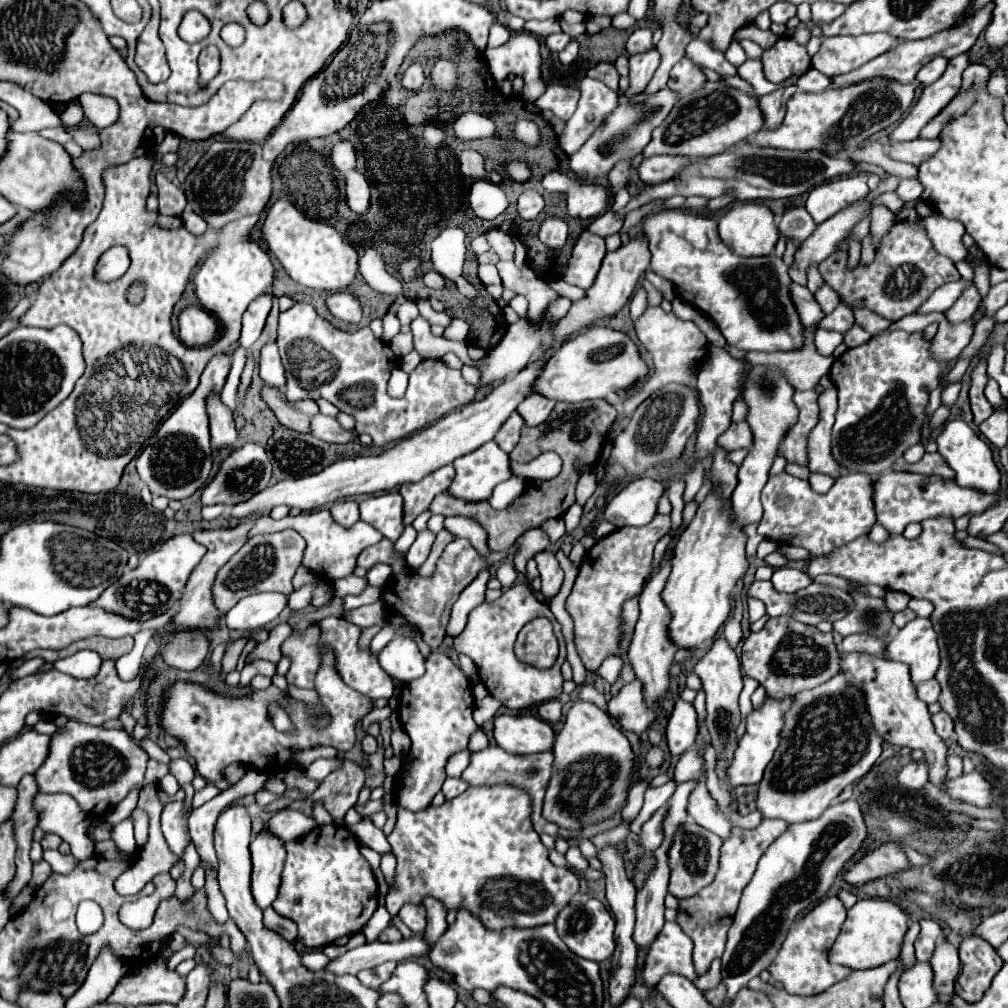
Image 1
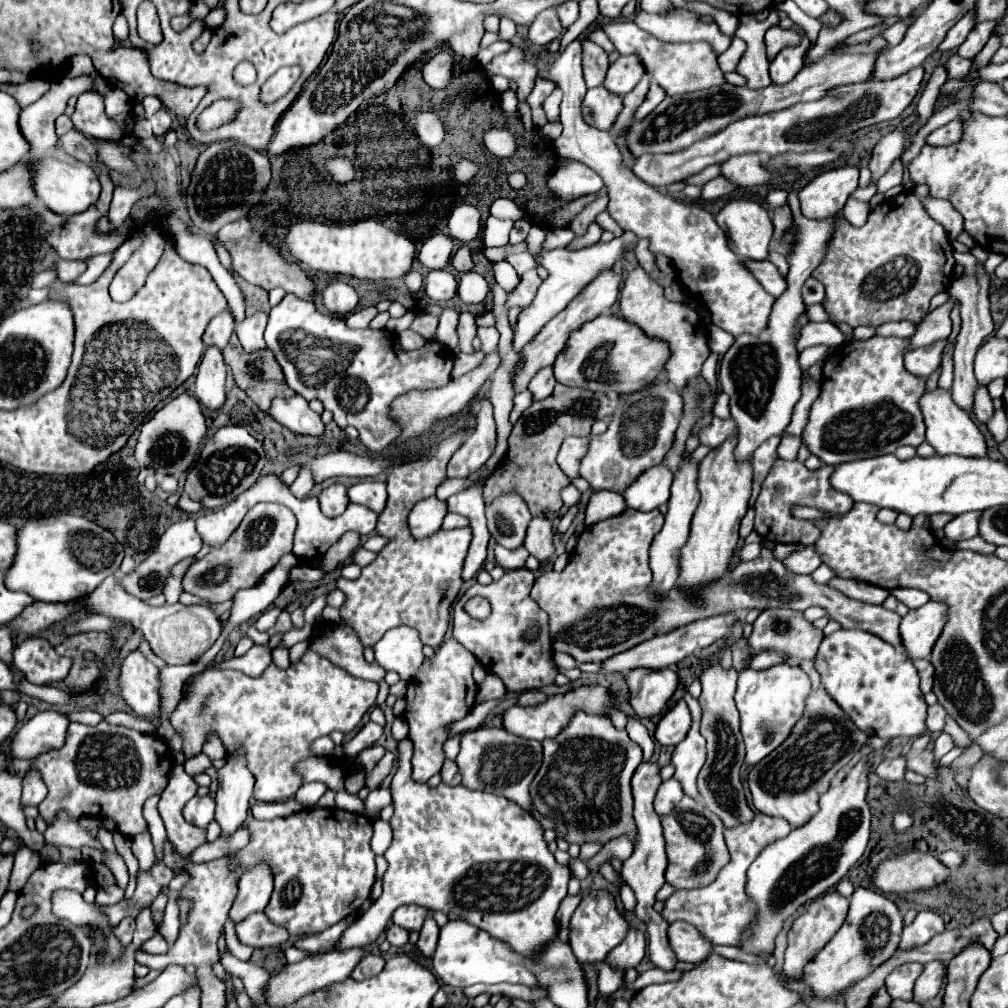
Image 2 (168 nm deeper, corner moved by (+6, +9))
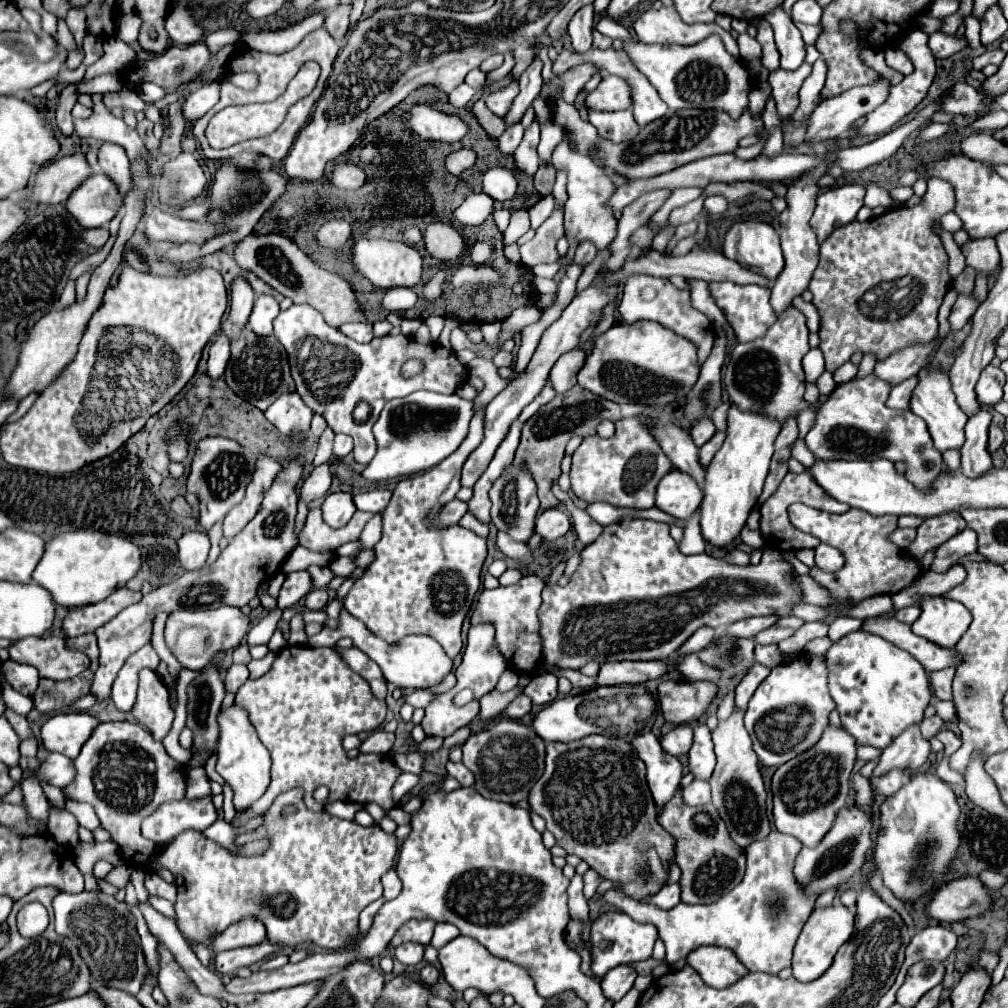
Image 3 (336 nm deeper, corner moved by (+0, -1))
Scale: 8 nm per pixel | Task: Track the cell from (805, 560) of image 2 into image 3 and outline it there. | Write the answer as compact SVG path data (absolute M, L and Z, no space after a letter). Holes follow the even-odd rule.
M820 543L816 547L816 565L820 569L824 569L824 571L834 573L834 571L838 571L838 569L844 567L844 559L842 559L842 553L838 549Z

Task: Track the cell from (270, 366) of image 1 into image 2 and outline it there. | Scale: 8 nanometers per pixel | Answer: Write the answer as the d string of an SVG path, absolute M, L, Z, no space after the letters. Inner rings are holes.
M256 313L252 317L246 317L238 327L236 327L236 335L244 347L246 353L254 353L260 349L266 349L264 343L264 329L266 329L266 313Z

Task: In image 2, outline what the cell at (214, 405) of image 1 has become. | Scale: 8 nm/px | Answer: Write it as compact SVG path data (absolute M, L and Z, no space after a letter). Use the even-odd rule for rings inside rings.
M208 347L196 373L194 393L200 405L208 411L220 411L226 401L226 375L228 367L222 359L222 351Z

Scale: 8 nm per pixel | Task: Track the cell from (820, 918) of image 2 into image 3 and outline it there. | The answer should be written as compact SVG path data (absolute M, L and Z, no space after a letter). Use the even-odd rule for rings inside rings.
M830 905L814 909L794 947L794 959L792 959L794 979L802 983L818 979L832 965L836 951L846 943L846 939L850 939L852 931L854 931L854 915L846 907Z

